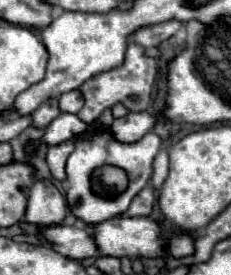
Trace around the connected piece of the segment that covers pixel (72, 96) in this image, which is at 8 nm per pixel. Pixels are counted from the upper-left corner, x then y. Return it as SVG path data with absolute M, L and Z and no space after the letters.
M72 90L72 92L62 94L58 98L58 102L60 102L60 110L62 112L70 112L70 114L78 114L80 108L84 106L84 98L82 98L82 94L78 90Z

